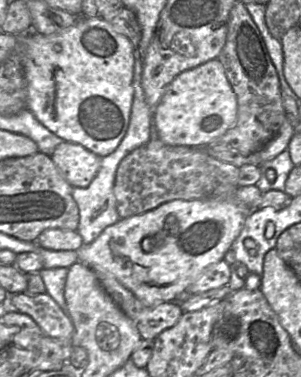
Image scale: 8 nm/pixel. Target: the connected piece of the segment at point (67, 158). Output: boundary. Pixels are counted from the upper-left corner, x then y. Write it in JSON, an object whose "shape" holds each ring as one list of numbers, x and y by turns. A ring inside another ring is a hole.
{"shape":[[71,142,59,144,50,157,63,178,76,188,91,184,102,161,102,157]]}

